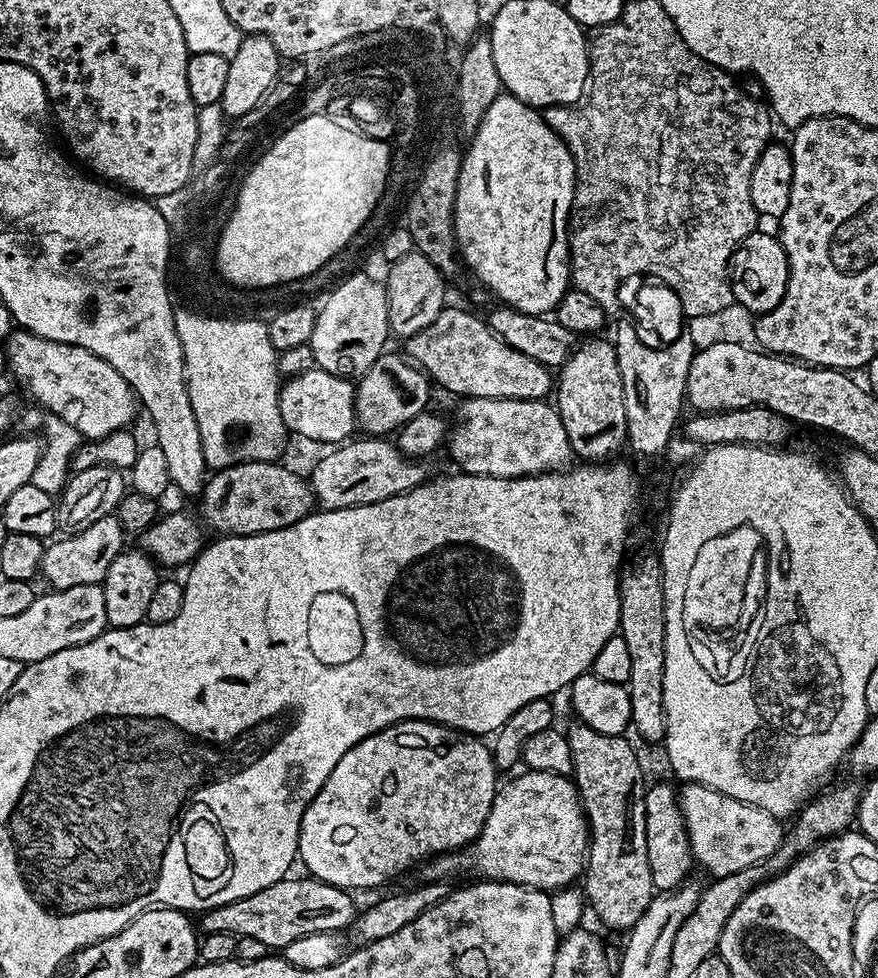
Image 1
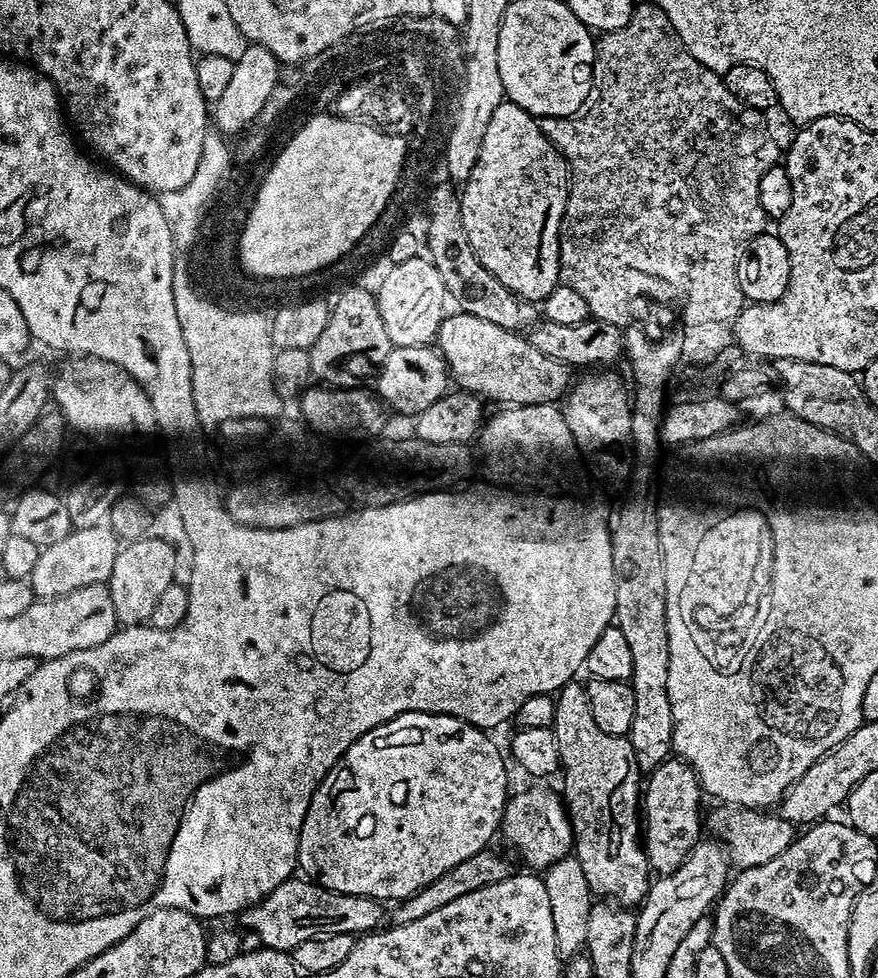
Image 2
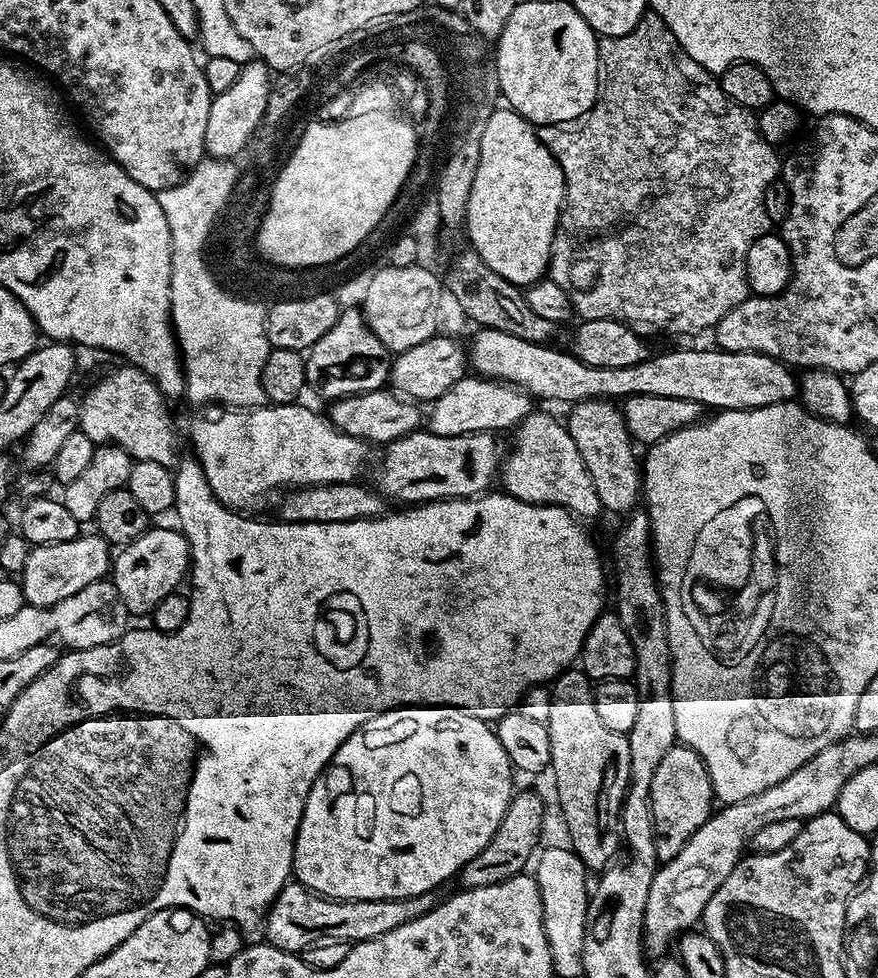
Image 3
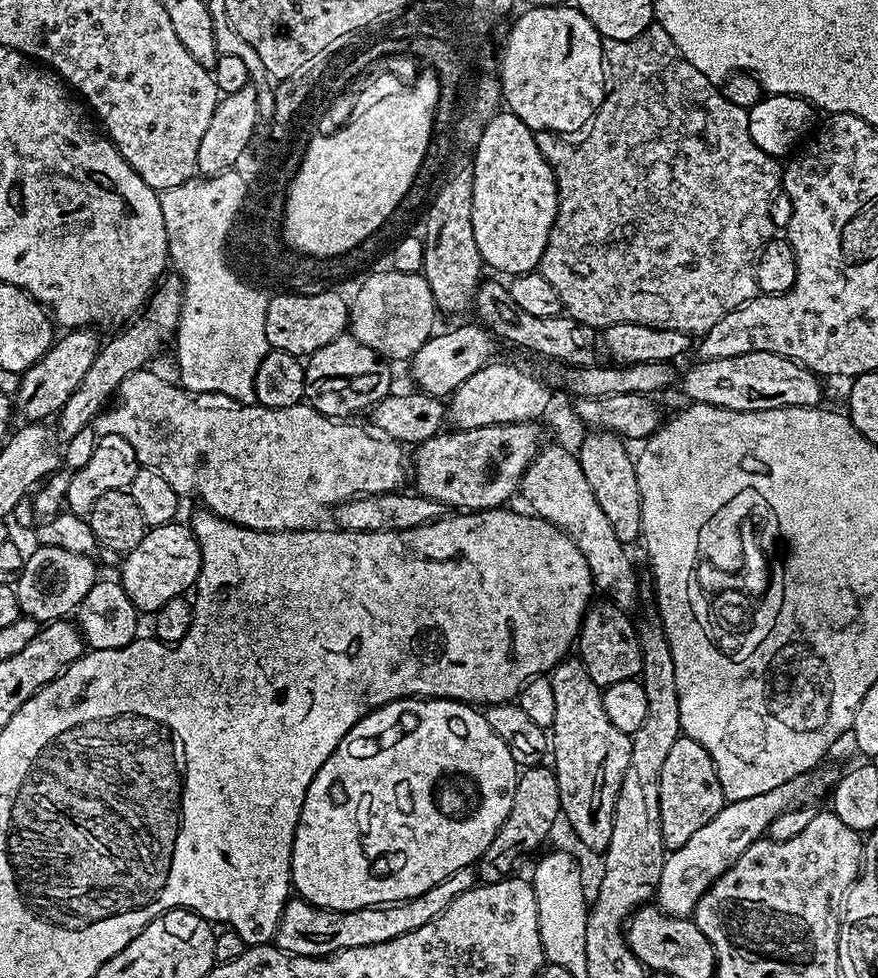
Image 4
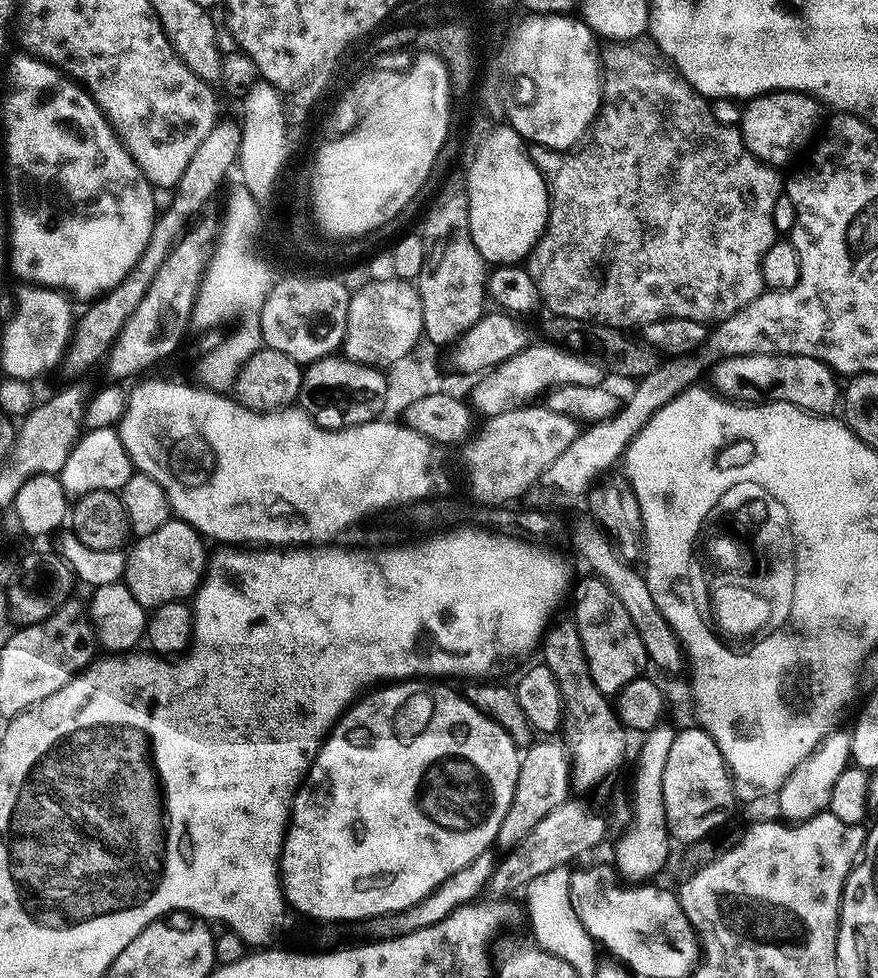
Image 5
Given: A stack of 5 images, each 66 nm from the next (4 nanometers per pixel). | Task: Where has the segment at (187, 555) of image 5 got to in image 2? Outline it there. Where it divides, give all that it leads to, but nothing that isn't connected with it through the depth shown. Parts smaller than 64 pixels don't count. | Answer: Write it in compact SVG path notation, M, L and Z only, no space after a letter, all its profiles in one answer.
M149 534L143 540L127 541L114 558L114 570L110 570L110 578L106 581L117 621L124 626L147 625L159 596L165 592L166 586L173 584L176 579L176 552L166 541L159 540L155 534Z

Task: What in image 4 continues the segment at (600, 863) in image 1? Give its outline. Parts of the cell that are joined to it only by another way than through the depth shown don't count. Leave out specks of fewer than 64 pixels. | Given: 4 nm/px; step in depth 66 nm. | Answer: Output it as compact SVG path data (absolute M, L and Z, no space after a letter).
M565 658L552 669L554 686L554 722L550 729L550 760L554 765L560 811L568 819L572 832L588 848L608 847L614 826L614 810L626 766L630 766L632 737L618 730L606 718L602 706L603 691L586 674L586 666L578 658Z

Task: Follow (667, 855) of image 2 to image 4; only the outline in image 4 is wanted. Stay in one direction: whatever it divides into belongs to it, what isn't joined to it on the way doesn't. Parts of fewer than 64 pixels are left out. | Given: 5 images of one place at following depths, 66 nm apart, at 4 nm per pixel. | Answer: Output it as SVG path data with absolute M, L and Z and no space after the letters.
M681 734L678 742L670 749L666 762L662 762L662 774L658 782L658 810L662 822L662 842L665 849L686 846L697 830L702 830L718 810L725 806L722 794L722 782L718 782L718 770L706 754L706 746L702 742L694 742L694 738Z

